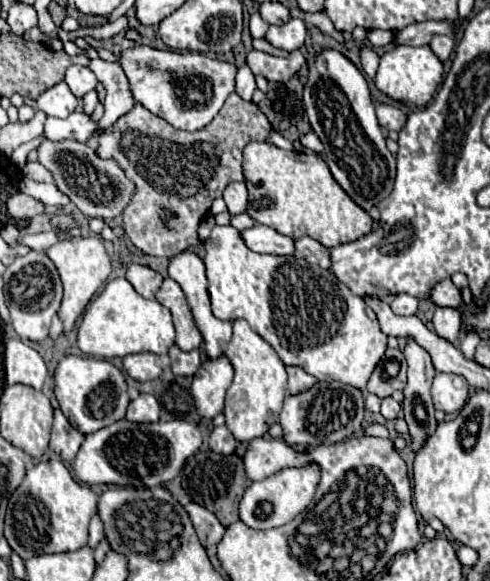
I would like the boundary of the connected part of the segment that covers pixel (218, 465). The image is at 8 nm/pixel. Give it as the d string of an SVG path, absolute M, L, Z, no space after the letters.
M210 450L198 452L196 456L192 456L186 462L184 472L182 472L182 486L188 492L188 496L196 504L214 512L216 518L222 522L222 526L230 526L232 522L238 520L238 502L250 484L252 484L252 480L246 476L242 458L238 454L220 456L220 454L214 454Z

